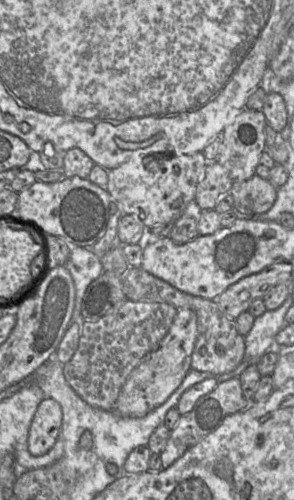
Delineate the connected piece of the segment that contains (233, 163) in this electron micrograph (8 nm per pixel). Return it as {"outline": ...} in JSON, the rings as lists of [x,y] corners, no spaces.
{"outline":[[[243,110],[237,114],[221,132],[221,144],[217,162],[229,173],[235,181],[245,181],[256,171],[261,154],[265,151],[267,121],[260,110]]]}

